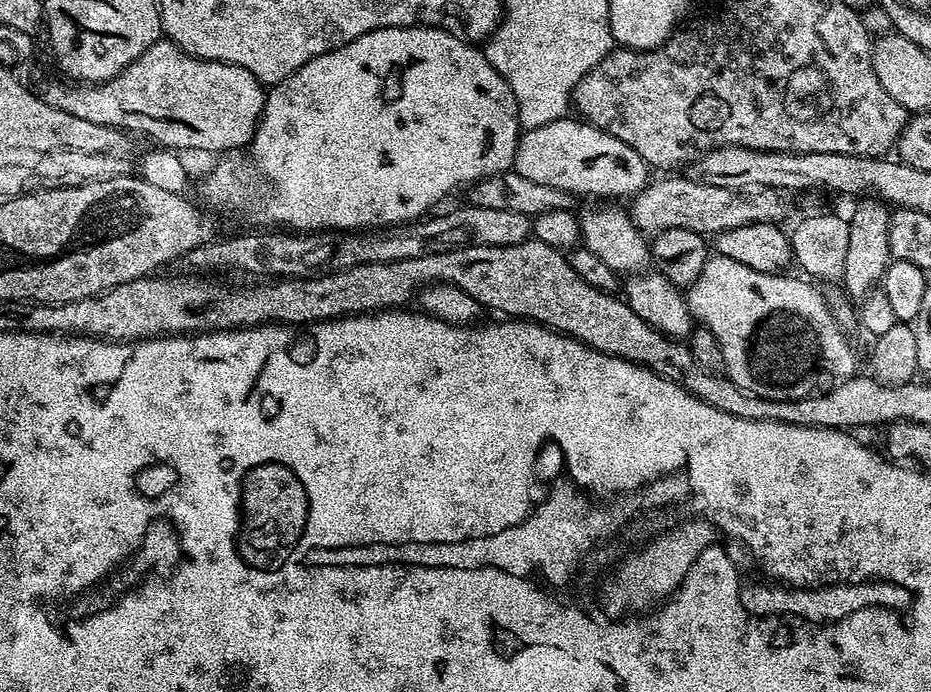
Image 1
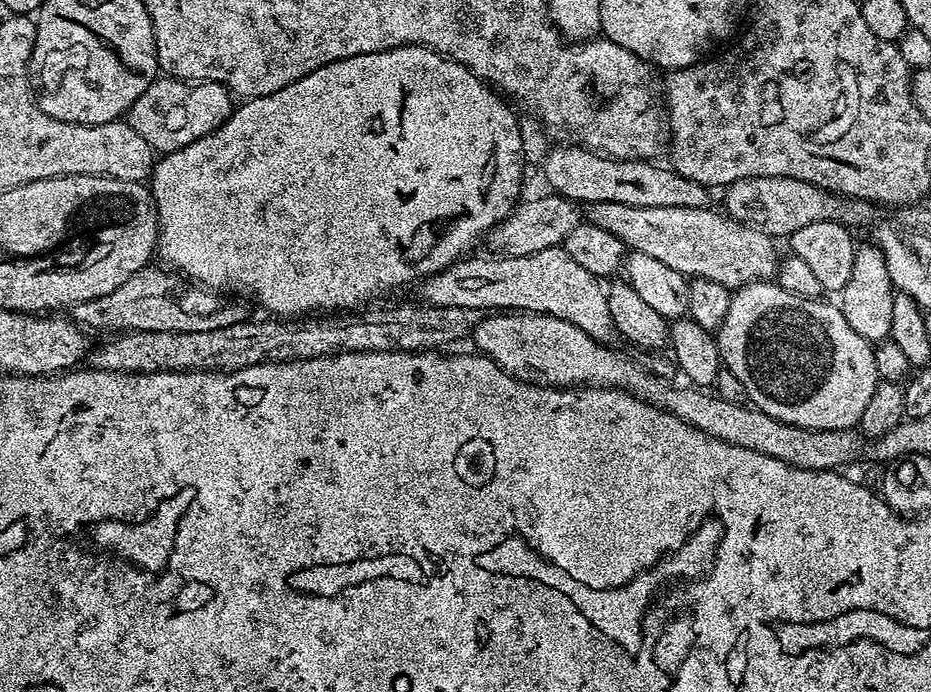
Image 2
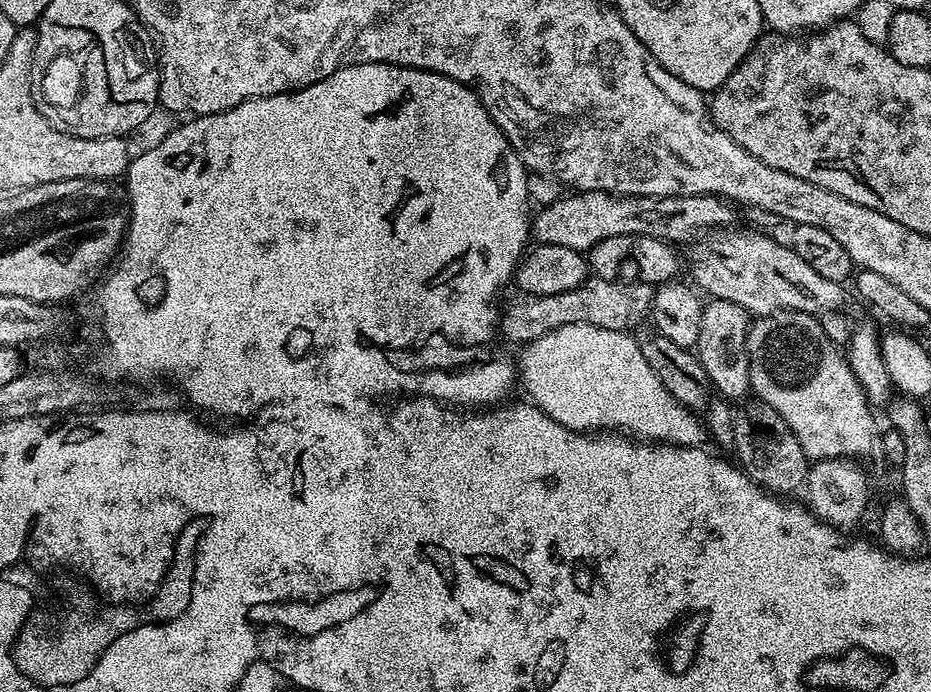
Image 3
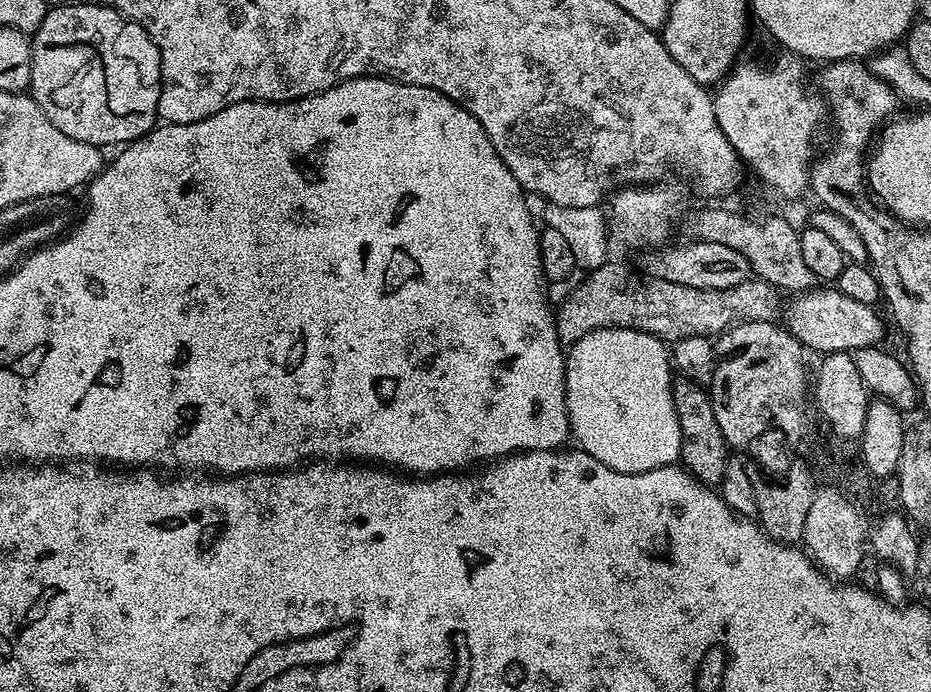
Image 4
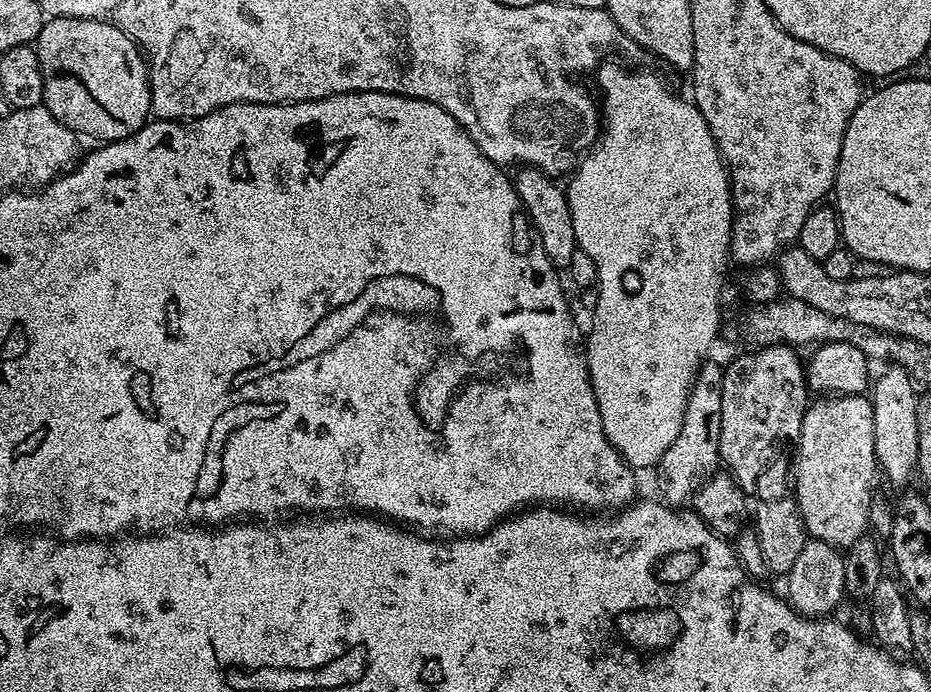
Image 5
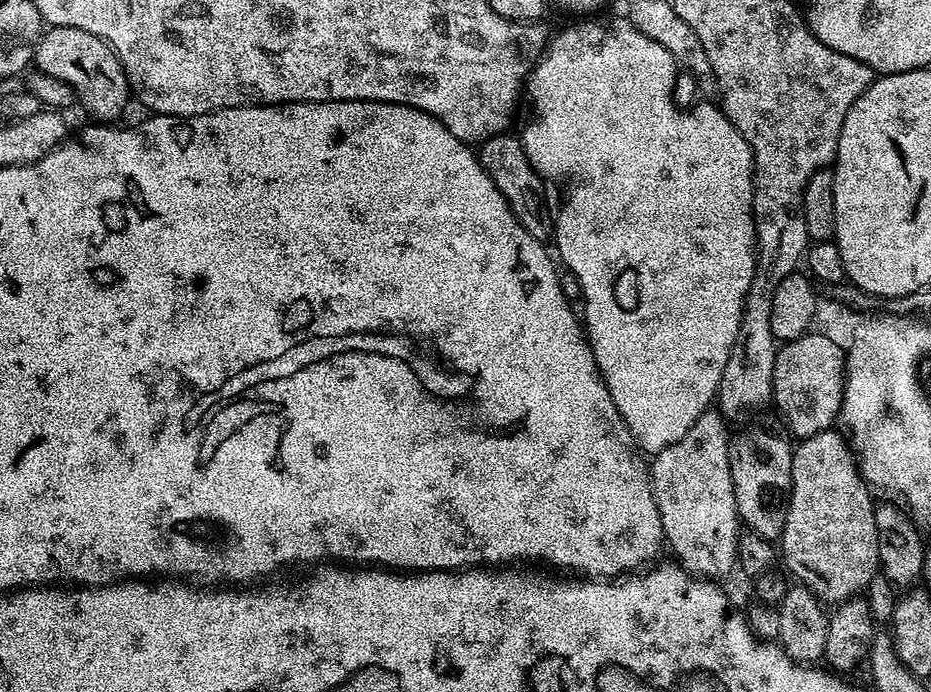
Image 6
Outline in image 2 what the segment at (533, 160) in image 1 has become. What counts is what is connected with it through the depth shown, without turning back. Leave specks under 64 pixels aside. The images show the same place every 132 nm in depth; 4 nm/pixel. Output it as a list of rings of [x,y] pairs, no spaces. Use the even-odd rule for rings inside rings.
[[[560,144],[560,147],[553,147],[544,160],[542,171],[547,182],[553,187],[555,193],[566,196],[573,202],[581,202],[587,205],[594,202],[622,202],[634,206],[682,206],[683,208],[696,209],[709,205],[709,189],[704,188],[700,183],[693,182],[688,178],[682,178],[669,167],[658,167],[657,163],[642,160],[615,160],[605,156],[593,149],[583,148],[580,145]]]

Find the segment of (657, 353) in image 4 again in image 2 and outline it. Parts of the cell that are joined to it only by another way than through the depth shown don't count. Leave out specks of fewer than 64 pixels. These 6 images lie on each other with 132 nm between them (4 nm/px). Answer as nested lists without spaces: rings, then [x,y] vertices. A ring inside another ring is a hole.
[[[500,310],[485,316],[488,316],[485,320],[484,317],[477,319],[474,329],[474,341],[480,347],[477,349],[514,376],[562,389],[569,386],[622,388],[656,408],[665,408],[690,426],[722,442],[737,444],[746,450],[758,450],[758,454],[778,458],[804,470],[840,470],[843,464],[854,463],[864,452],[866,440],[856,428],[810,430],[802,426],[790,426],[778,418],[770,418],[770,414],[761,408],[743,408],[743,403],[724,400],[708,390],[695,386],[675,388],[665,377],[655,376],[648,371],[643,363],[635,364],[630,357],[608,348],[612,346],[607,343],[590,338],[586,330],[578,330],[578,326],[562,318],[511,310]]]

